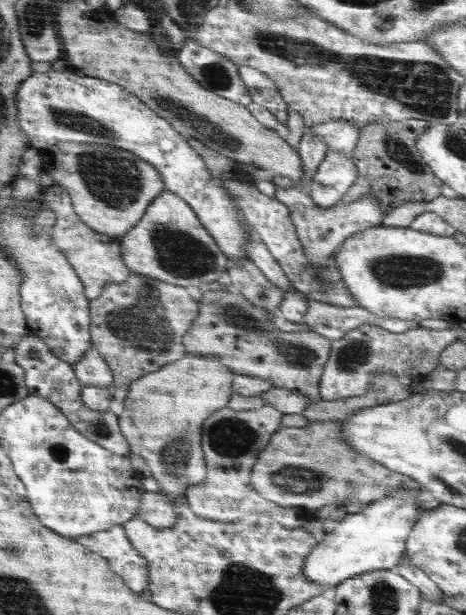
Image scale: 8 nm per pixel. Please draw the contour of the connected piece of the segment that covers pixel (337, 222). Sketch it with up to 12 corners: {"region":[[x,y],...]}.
{"region":[[276,189],[315,269],[356,232],[382,224],[375,191],[331,209]]}

